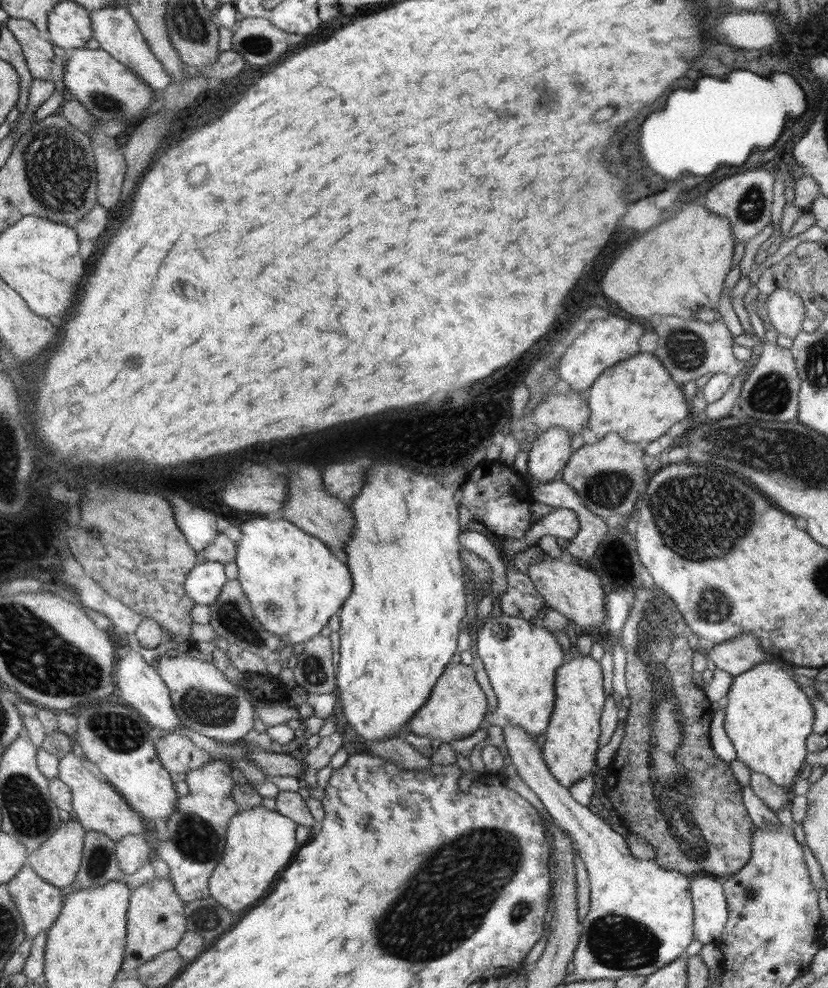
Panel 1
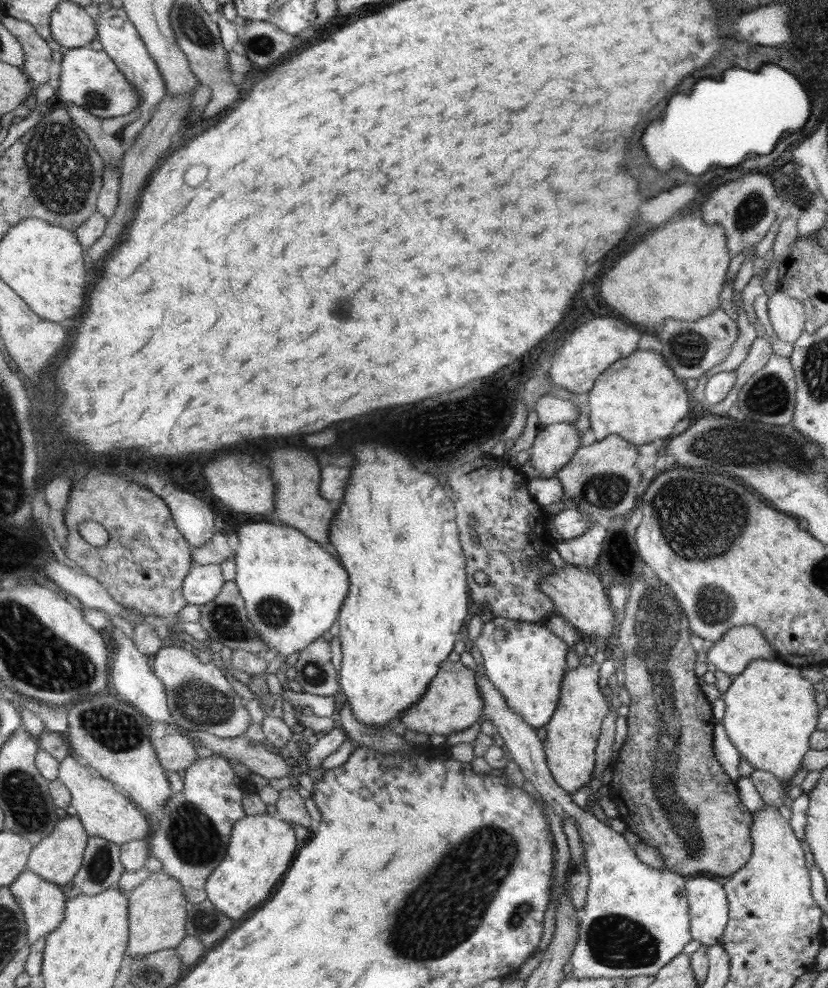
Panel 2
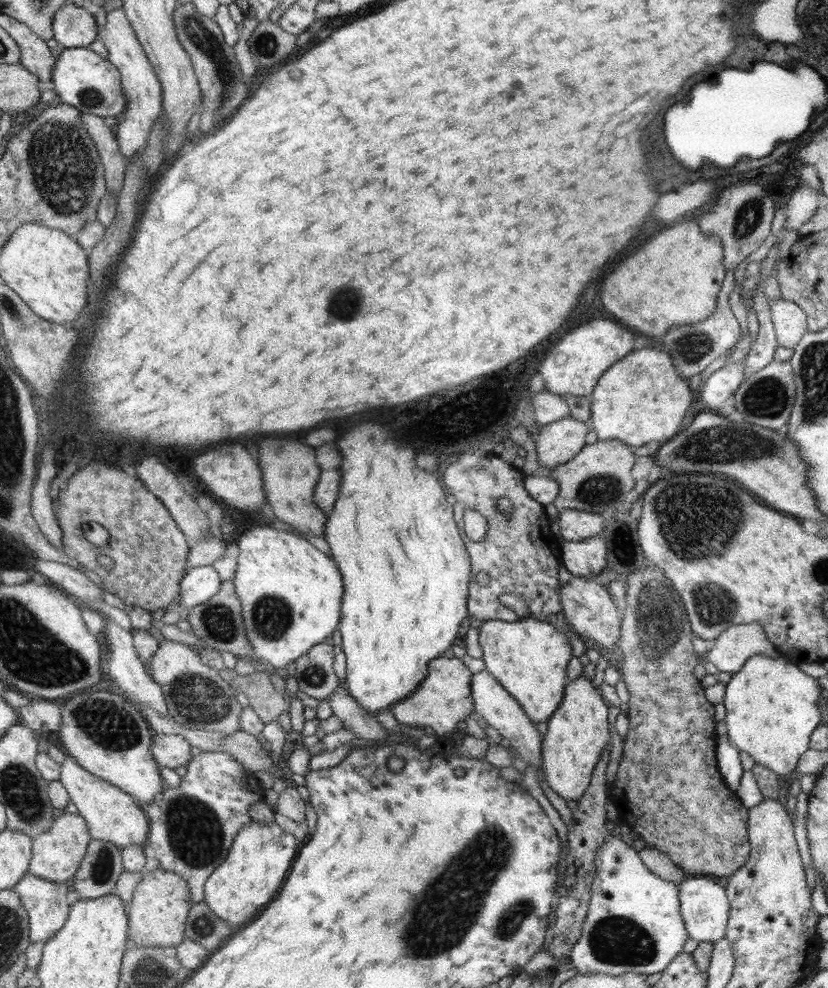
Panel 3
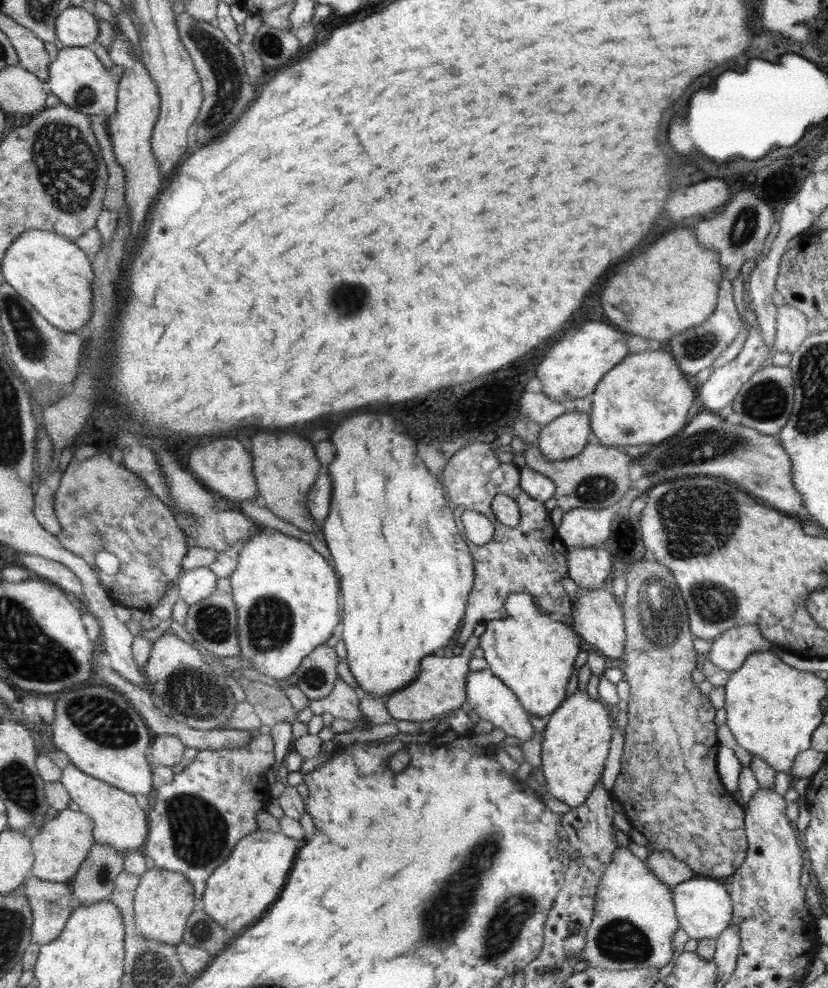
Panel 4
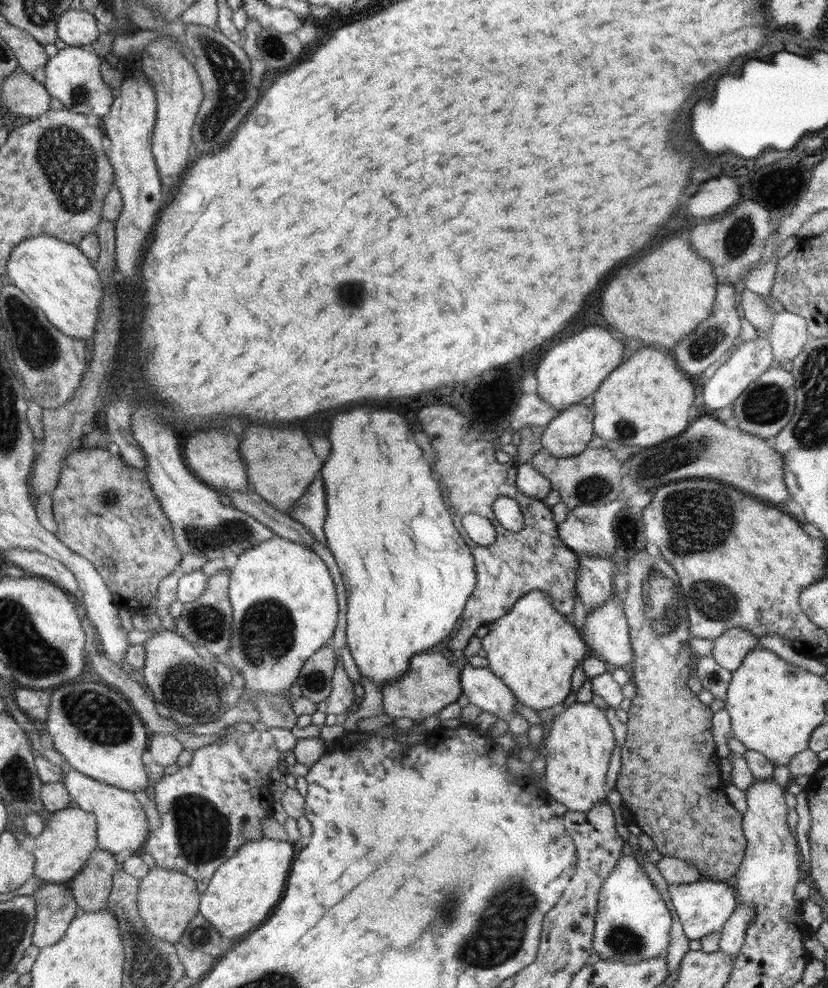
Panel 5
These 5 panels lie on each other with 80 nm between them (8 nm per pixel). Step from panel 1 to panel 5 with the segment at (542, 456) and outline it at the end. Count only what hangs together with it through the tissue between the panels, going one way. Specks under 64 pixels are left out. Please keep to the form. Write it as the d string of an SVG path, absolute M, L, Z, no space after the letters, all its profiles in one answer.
M571 404L545 426L541 436L543 448L557 457L580 454L594 436L593 418L592 407Z

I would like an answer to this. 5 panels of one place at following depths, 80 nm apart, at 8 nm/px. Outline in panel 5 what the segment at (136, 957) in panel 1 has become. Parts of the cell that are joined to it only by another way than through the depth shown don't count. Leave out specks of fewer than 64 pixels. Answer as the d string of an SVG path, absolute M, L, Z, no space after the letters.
M153 867L140 879L137 905L145 927L154 933L154 936L176 944L188 923L199 913L200 897L197 884L190 876L174 870Z

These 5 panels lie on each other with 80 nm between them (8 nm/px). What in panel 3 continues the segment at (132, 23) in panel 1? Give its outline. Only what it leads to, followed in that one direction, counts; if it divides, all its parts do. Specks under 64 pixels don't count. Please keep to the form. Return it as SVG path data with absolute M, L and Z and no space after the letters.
M114 8L107 12L106 25L98 31L104 52L121 74L123 95L127 103L124 112L118 115L122 116L122 122L116 125L115 137L122 156L130 161L147 145L150 131L163 110L162 87L123 9Z

